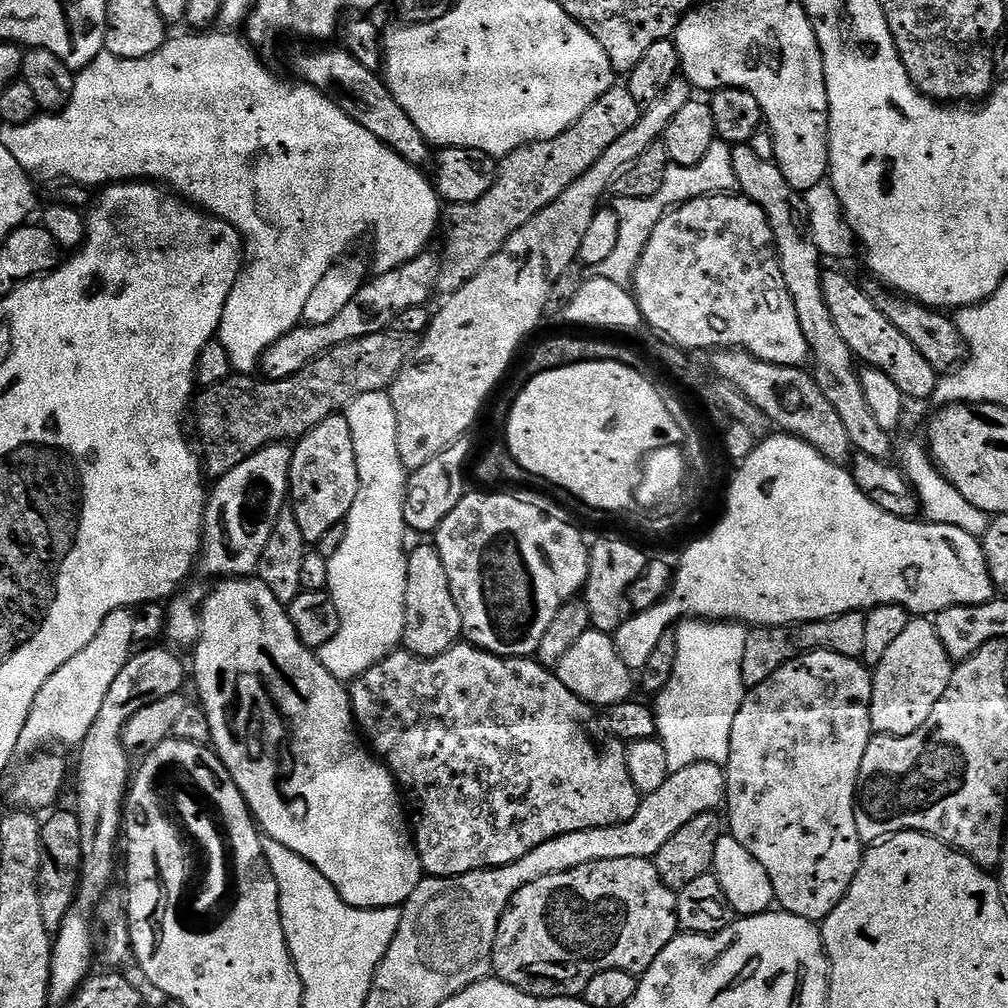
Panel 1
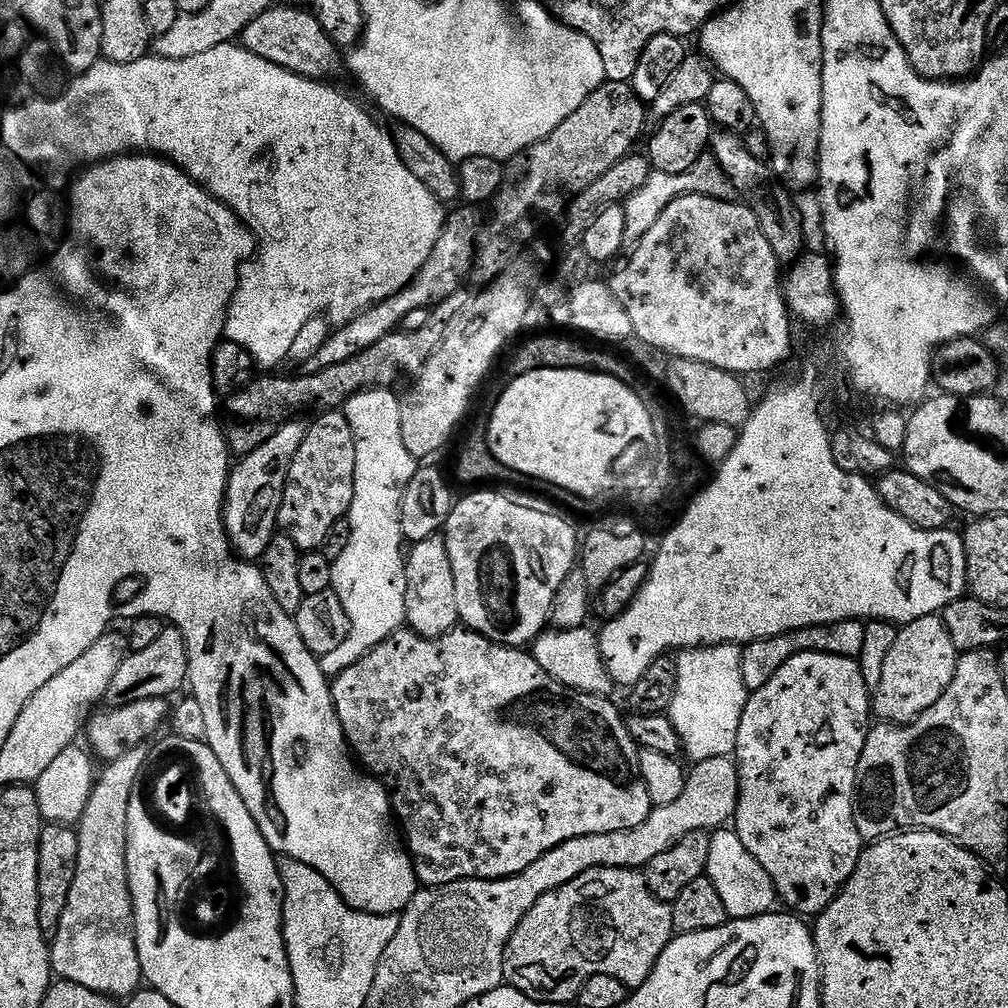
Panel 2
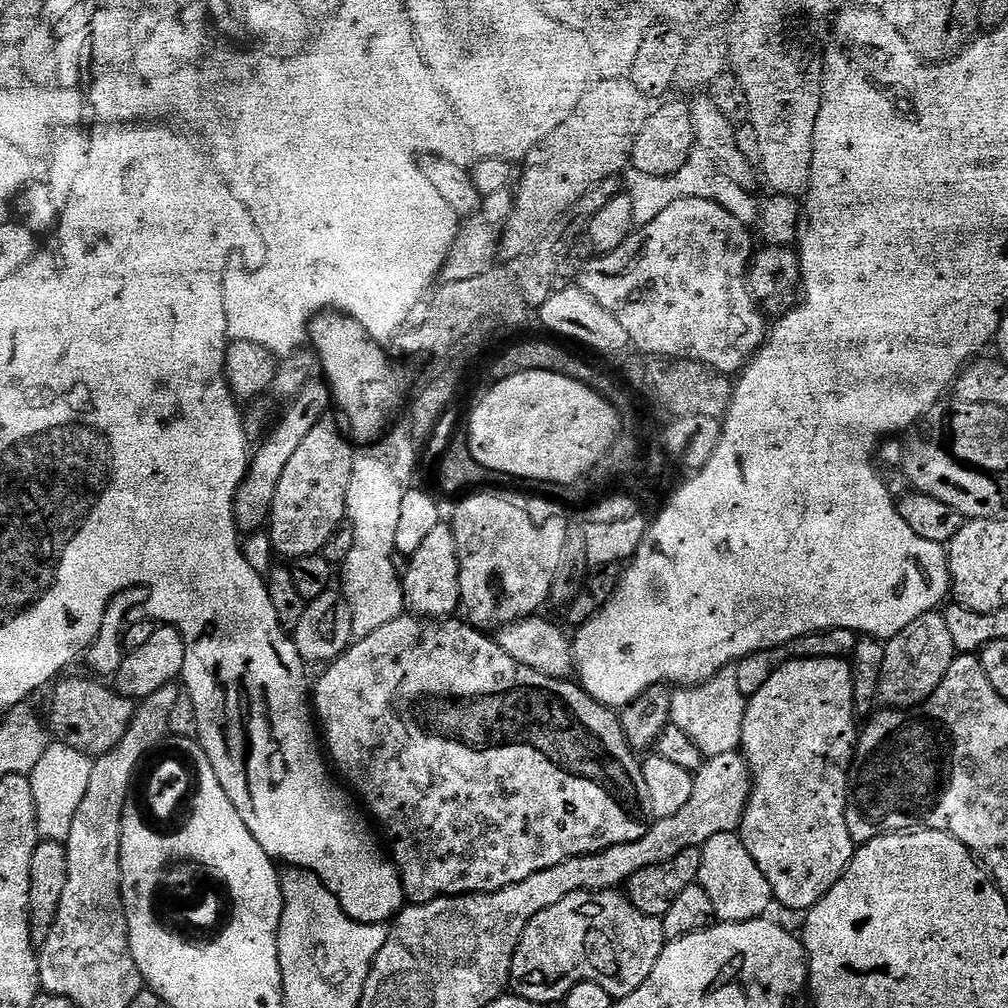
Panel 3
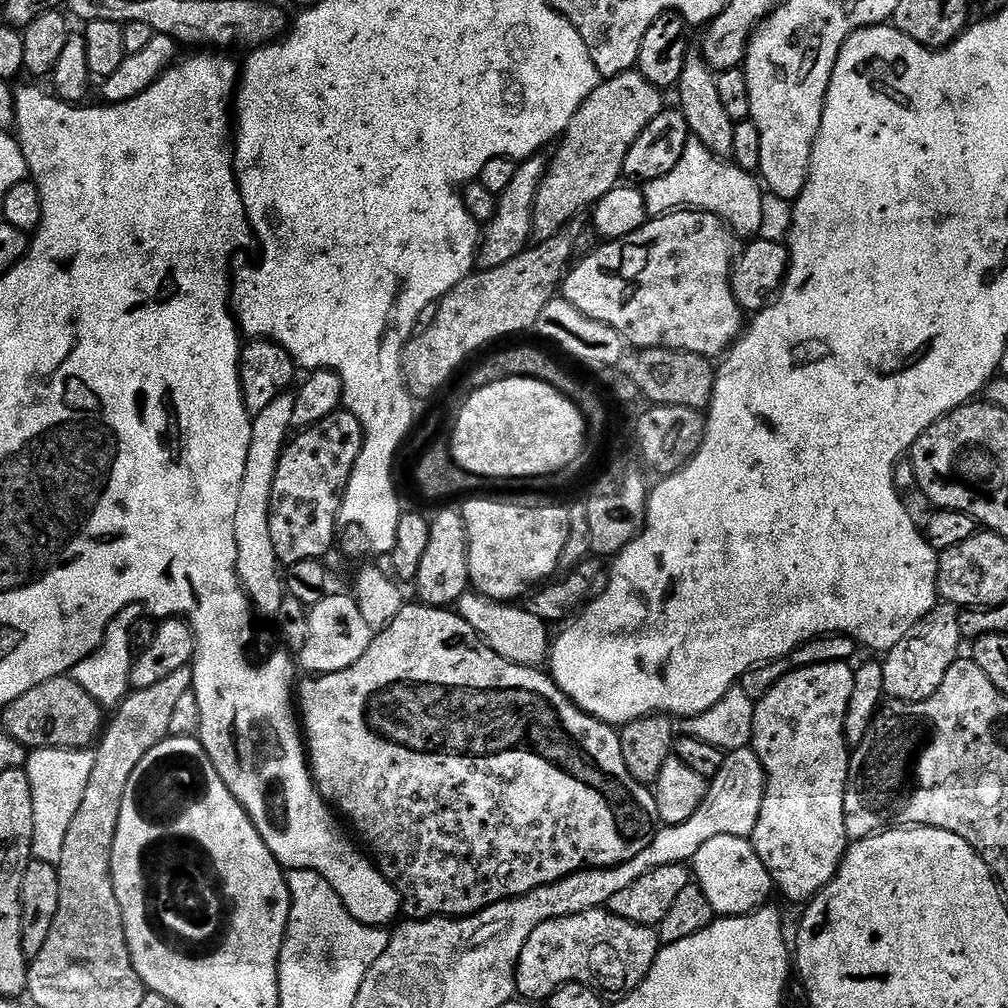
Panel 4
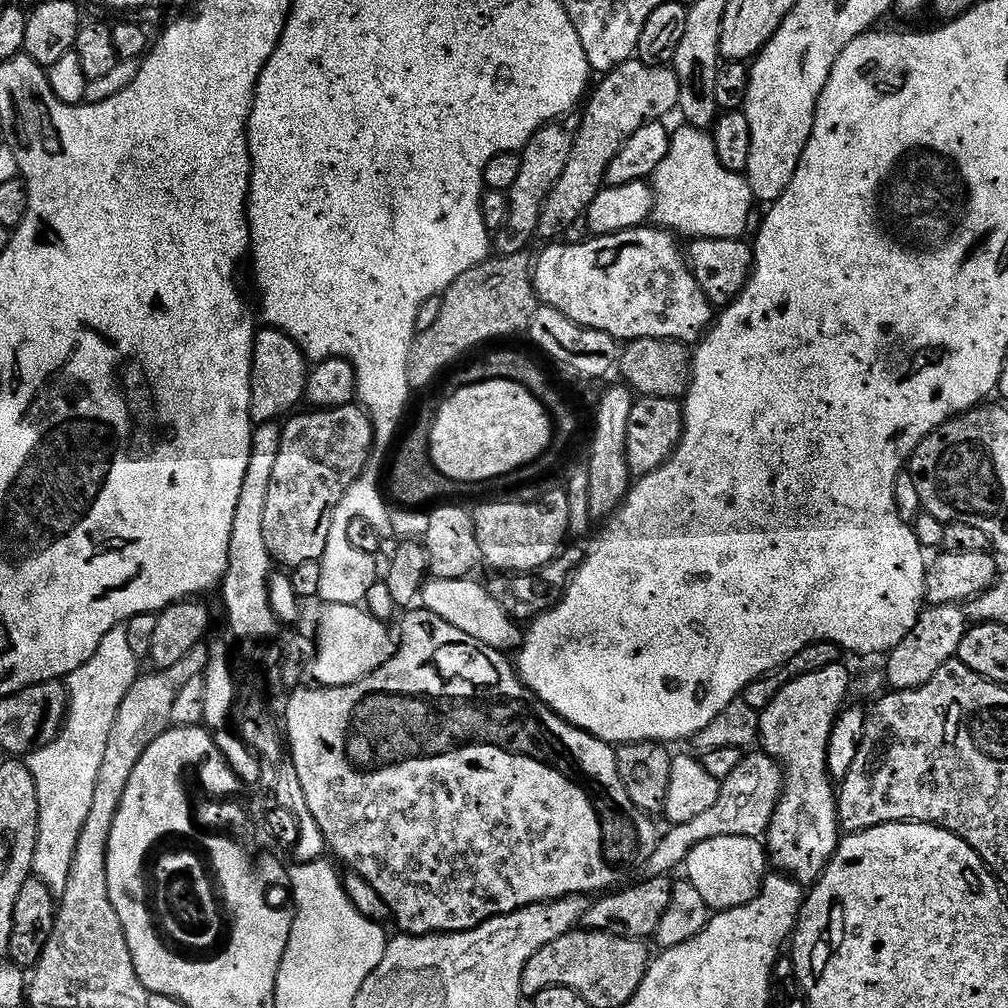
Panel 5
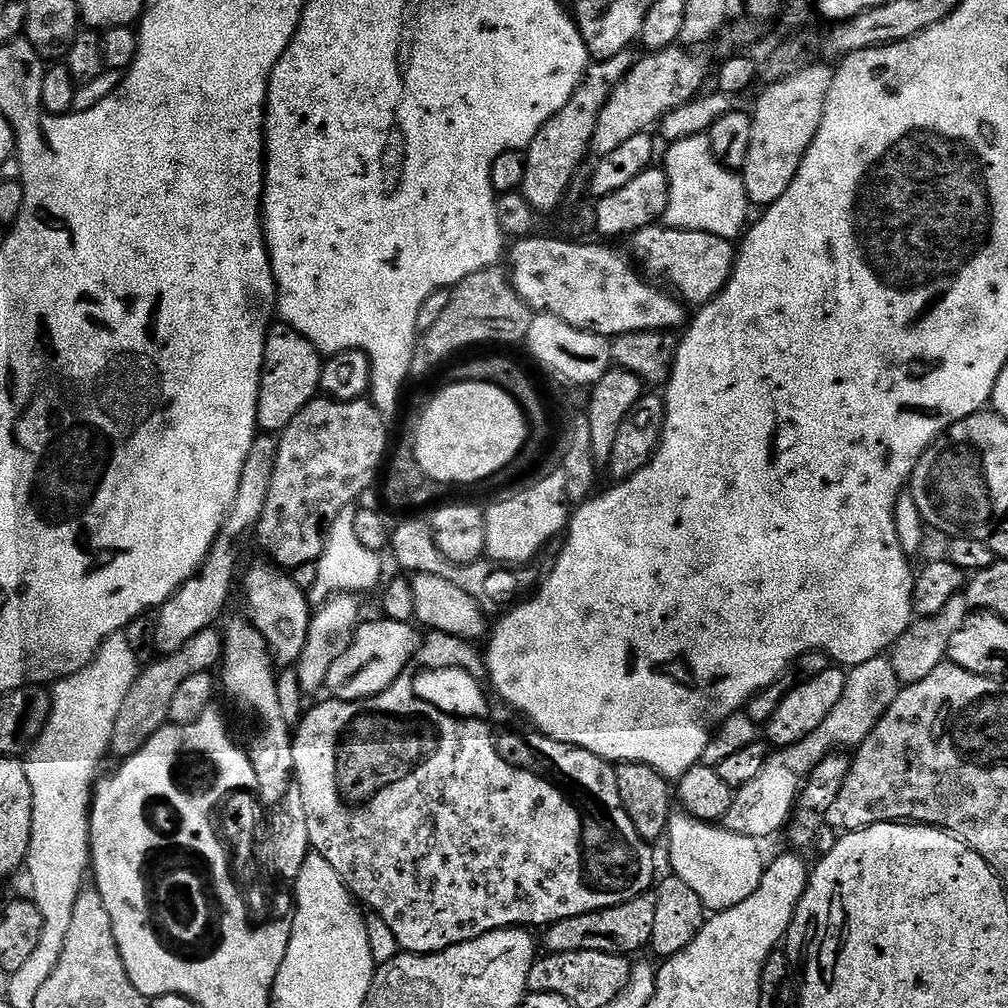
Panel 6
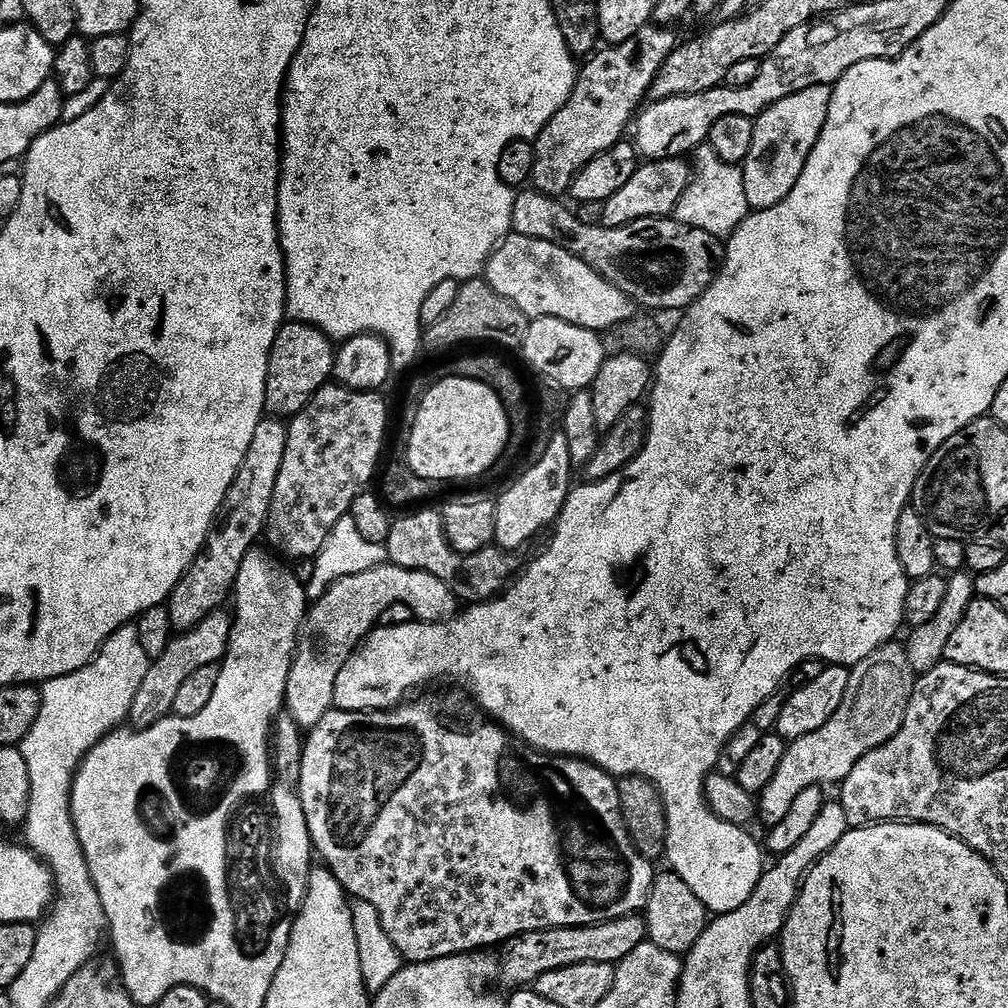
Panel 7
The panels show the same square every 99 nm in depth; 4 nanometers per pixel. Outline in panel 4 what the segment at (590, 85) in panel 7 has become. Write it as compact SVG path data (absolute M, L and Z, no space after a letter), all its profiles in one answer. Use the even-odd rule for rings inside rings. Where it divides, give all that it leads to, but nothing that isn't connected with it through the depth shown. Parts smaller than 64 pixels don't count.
M537 154L517 163L514 182L510 182L510 186L506 186L506 190L500 193L496 202L496 216L491 224L487 225L478 249L478 260L484 268L502 266L510 262L510 258L514 258L529 247L533 239L532 215L536 205L536 195L540 189L540 183L548 173L548 160L542 157L543 155Z

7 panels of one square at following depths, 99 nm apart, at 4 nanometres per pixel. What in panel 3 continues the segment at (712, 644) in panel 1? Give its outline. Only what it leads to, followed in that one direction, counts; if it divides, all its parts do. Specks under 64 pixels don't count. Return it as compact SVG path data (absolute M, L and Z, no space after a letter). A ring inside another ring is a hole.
M725 670L704 684L684 686L672 692L672 721L702 750L705 757L730 754L740 748L746 698L738 690L735 671Z

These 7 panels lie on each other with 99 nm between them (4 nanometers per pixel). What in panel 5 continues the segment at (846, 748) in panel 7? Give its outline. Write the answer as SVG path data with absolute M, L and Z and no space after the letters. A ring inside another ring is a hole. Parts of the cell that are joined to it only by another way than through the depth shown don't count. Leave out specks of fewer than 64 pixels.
M752 750L745 755L742 766L730 774L720 785L718 802L694 818L694 822L677 824L669 827L668 833L661 835L656 841L654 854L650 854L646 865L648 876L668 876L676 867L687 861L688 855L702 842L710 842L710 838L723 836L755 836L763 837L768 831L774 810L784 792L784 769L773 757L763 750Z

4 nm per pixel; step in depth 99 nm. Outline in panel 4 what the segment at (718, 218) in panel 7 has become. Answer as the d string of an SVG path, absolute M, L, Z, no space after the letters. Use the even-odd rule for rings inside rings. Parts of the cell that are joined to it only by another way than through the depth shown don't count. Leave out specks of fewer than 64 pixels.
M689 138L682 159L670 174L654 178L642 188L649 217L666 216L669 212L699 210L723 220L737 237L752 238L764 224L765 189L753 173L742 170L723 156L716 156L702 142Z

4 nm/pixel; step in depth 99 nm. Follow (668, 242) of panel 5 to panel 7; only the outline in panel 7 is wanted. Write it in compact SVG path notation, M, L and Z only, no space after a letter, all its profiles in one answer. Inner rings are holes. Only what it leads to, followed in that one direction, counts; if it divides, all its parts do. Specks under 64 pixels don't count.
M512 234L501 240L486 265L486 279L494 291L532 320L558 318L603 334L634 315L632 300L622 294L622 290L606 282L606 278L586 266L582 258L570 254L570 250L538 238Z

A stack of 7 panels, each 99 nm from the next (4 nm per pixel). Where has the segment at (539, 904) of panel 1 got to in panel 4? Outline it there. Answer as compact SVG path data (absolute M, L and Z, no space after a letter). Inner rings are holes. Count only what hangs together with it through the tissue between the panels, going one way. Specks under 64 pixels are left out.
M591 908L573 916L563 916L547 920L538 925L534 934L526 938L526 946L522 946L520 965L516 967L516 991L528 1000L547 1001L550 994L563 984L578 982L589 984L612 998L627 996L650 974L656 956L662 945L655 927L647 924L635 924L626 918L618 918L613 912L604 908Z

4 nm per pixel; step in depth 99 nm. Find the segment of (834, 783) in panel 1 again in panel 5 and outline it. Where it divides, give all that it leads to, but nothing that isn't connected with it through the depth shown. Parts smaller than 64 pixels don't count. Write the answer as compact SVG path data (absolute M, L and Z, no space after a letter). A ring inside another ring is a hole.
M838 663L826 666L826 670L814 670L814 674L800 676L781 690L778 698L774 698L774 702L770 702L770 706L766 706L766 710L760 713L759 743L763 751L775 758L784 769L784 792L780 795L780 802L766 833L766 851L771 867L801 886L811 886L819 880L821 874L828 869L828 863L842 839L838 792L828 773L826 754L830 746L830 734L845 707L844 699L852 684L852 676L844 667L843 663Z

